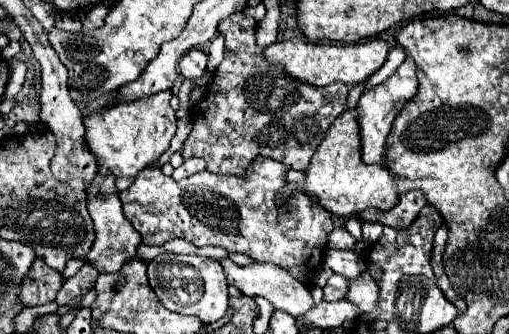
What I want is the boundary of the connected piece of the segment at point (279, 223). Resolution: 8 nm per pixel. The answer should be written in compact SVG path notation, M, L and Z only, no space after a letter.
M261 155L247 169L247 179L203 171L175 183L159 167L147 167L129 189L119 193L119 199L125 217L141 233L145 245L163 245L175 237L197 247L217 245L259 263L277 263L291 271L295 279L313 283L315 271L323 261L325 239L333 231L333 219L311 197L299 193L291 193L287 209L275 207L275 195L287 185L285 171L283 163Z

